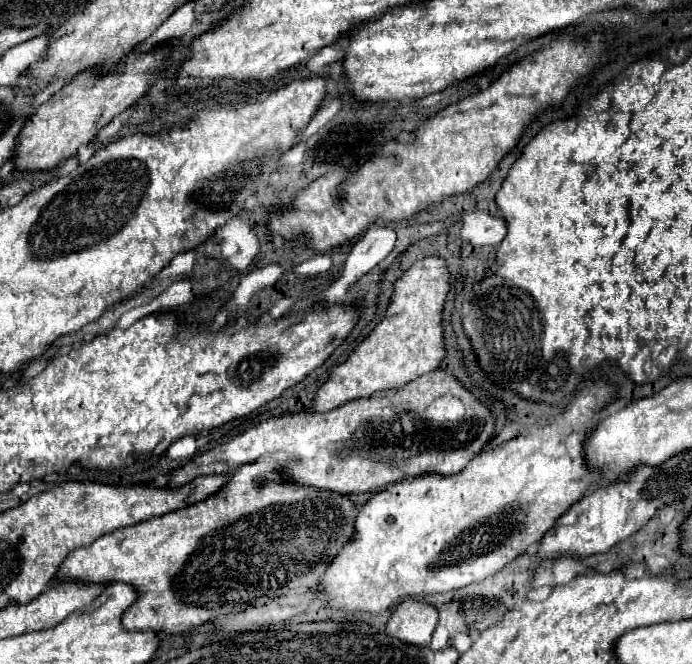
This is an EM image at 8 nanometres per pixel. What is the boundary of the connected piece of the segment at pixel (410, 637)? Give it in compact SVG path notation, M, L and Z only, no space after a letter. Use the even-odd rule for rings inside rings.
M418 599L402 601L386 623L386 635L410 645L428 645L438 623L438 611Z

